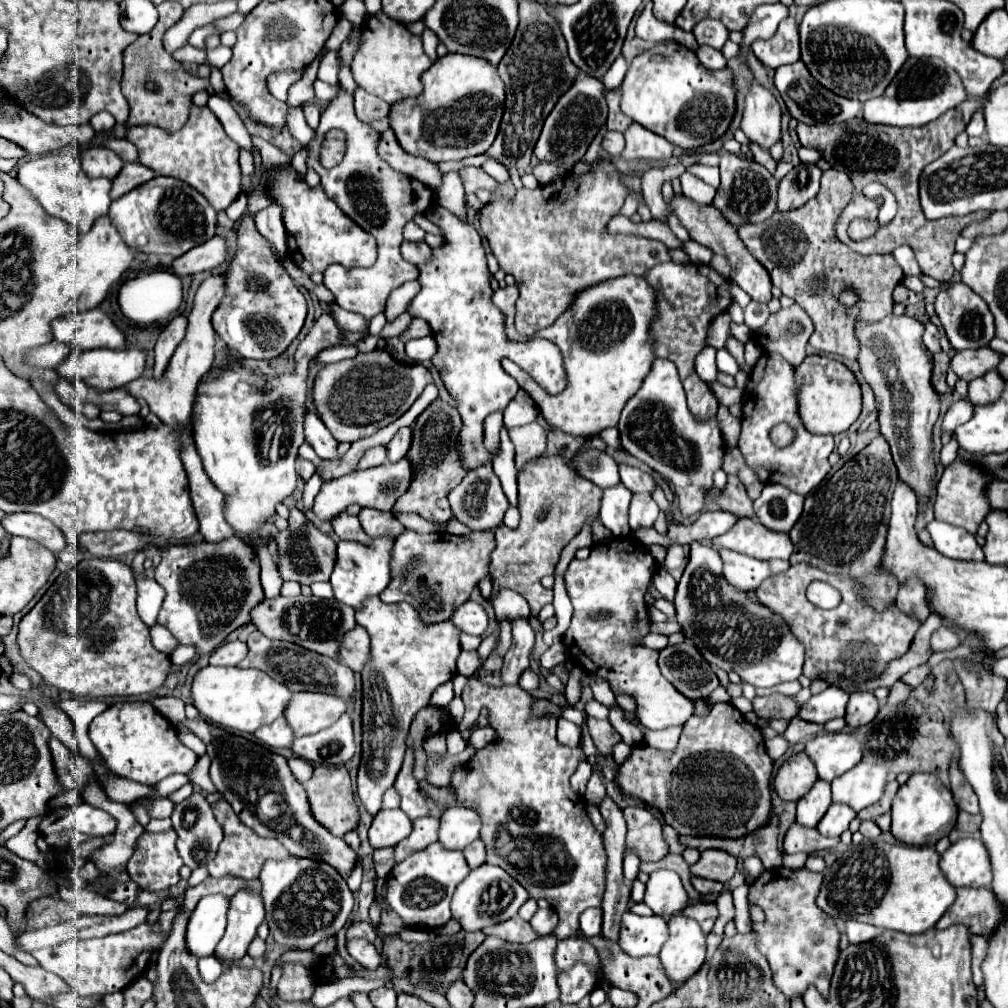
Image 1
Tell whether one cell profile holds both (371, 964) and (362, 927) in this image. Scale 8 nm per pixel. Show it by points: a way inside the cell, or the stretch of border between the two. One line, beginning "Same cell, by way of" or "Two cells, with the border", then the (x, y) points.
Two cells, with the border (348, 941), (354, 939), (365, 939), (373, 943)

